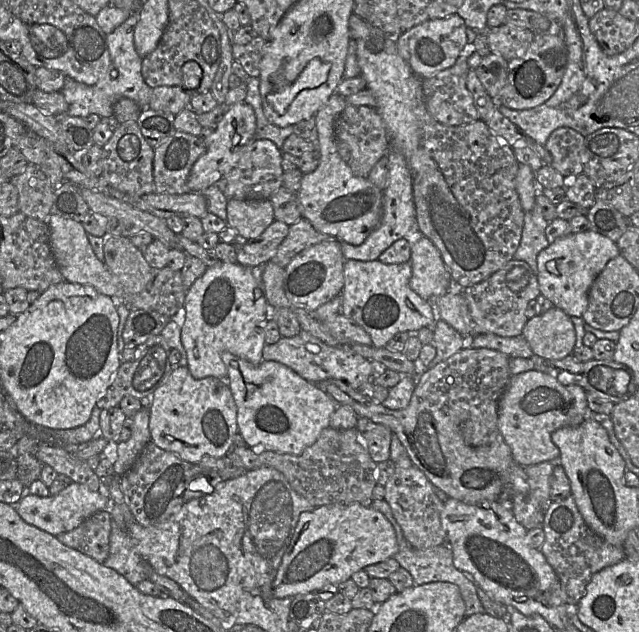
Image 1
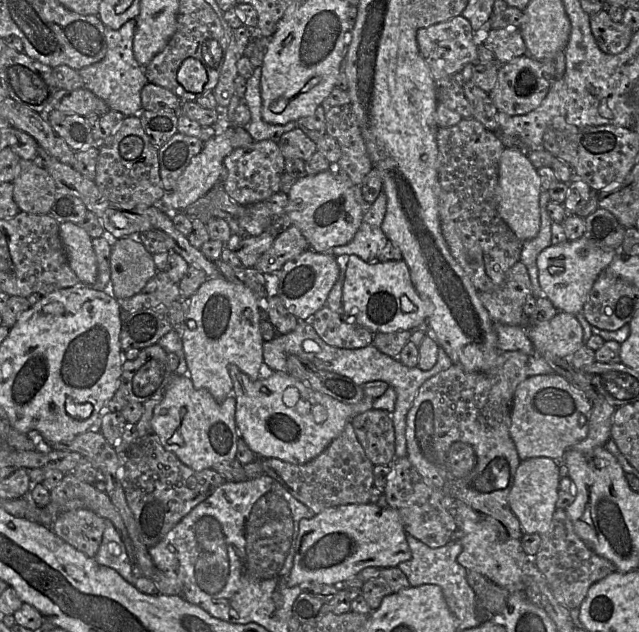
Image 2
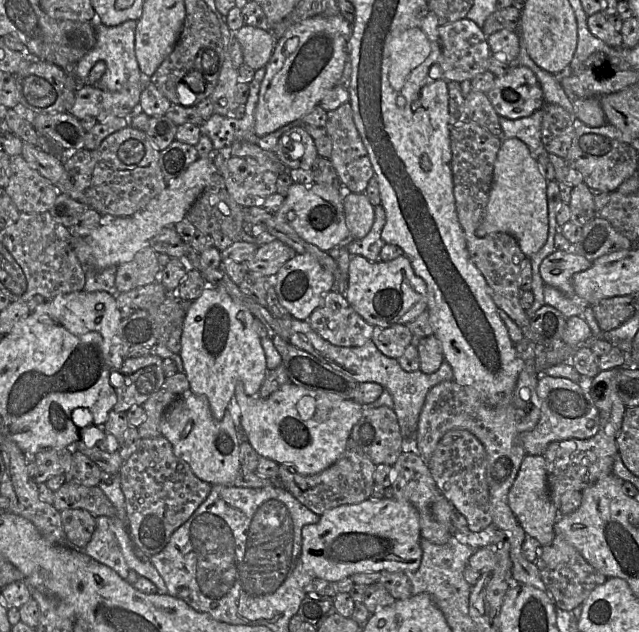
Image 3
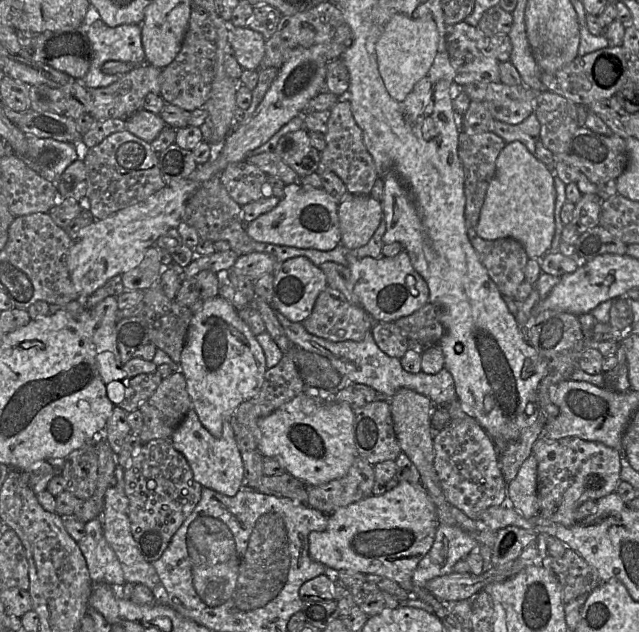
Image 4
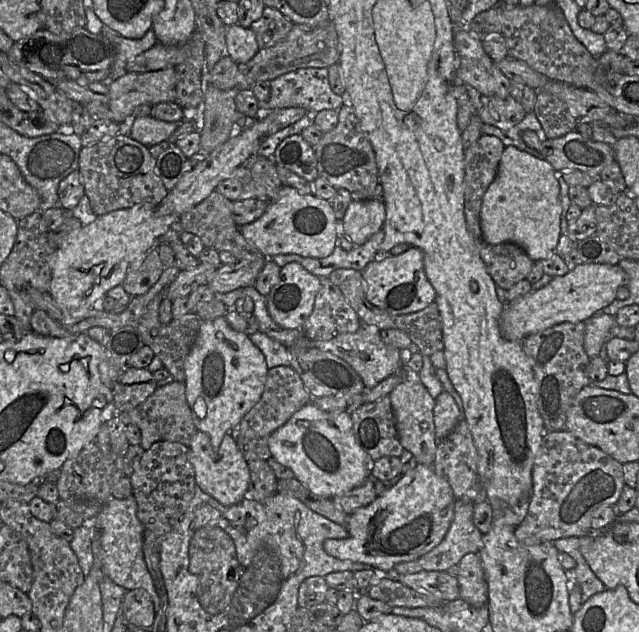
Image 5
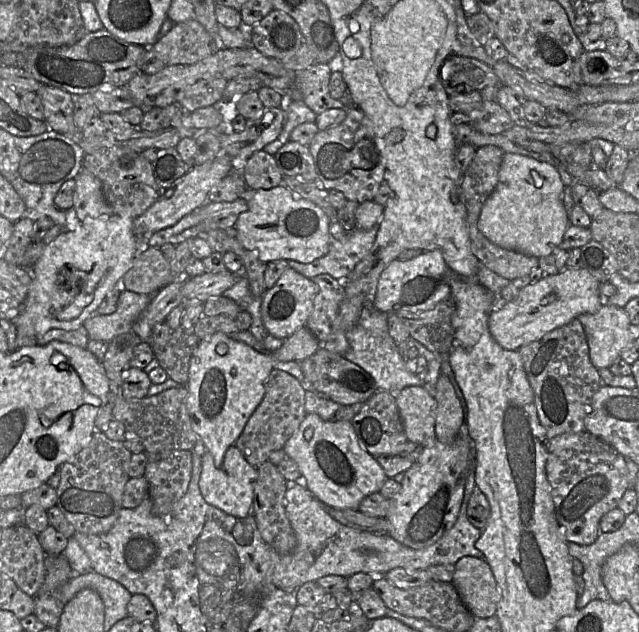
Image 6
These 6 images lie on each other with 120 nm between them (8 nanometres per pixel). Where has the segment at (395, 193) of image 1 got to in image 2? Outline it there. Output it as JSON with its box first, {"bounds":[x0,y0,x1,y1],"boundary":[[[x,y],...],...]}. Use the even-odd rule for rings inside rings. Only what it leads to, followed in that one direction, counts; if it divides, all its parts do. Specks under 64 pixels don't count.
{"bounds":[333,190,388,263],"boundary":[[[384,190],[372,203],[366,203],[366,210],[360,227],[353,239],[341,246],[333,247],[334,256],[356,255],[366,263],[379,262],[378,257],[388,242],[382,231],[387,211],[387,197]]]}

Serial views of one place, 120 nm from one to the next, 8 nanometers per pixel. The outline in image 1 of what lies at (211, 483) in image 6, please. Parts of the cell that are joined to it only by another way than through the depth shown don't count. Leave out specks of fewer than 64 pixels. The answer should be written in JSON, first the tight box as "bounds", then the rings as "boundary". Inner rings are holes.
{"bounds":[151,366,238,464],"boundary":[[[175,366],[169,378],[152,395],[151,441],[193,464],[198,464],[203,456],[224,457],[233,449],[233,437],[238,432],[236,417],[237,407],[225,380],[196,379],[187,366]]]}

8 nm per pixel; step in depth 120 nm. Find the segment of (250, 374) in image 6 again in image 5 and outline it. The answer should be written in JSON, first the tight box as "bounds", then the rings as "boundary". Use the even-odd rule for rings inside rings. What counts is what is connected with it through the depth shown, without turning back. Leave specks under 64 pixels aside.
{"bounds":[184,316,268,450],"boundary":[[[221,316],[202,321],[184,368],[186,399],[191,409],[193,423],[198,431],[209,435],[213,449],[218,450],[224,435],[231,434],[231,430],[261,398],[268,372],[265,356],[248,335],[232,329],[225,317]]]}

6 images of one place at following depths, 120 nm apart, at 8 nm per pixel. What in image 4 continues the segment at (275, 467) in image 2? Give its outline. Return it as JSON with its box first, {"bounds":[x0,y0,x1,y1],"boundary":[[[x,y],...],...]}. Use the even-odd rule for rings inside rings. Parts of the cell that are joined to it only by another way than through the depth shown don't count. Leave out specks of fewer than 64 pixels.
{"bounds":[306,455,374,515],"boundary":[[[358,455],[347,474],[342,478],[334,479],[318,486],[306,485],[308,493],[307,505],[330,515],[341,507],[348,506],[372,495],[374,481],[374,466]]]}

